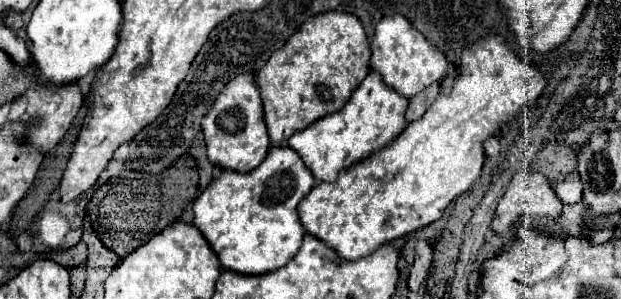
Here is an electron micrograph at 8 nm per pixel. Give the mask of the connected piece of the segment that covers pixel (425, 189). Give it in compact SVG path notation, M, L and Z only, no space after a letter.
M490 35L486 41L478 41L478 45L462 53L452 91L440 93L424 117L410 123L386 149L342 171L334 183L316 183L312 187L298 205L298 217L304 231L326 243L342 259L356 261L374 253L384 243L406 237L408 233L434 223L442 217L444 209L480 177L484 163L482 143L504 123L514 121L522 107L536 105L544 87L546 79L536 69L530 69L502 37Z

